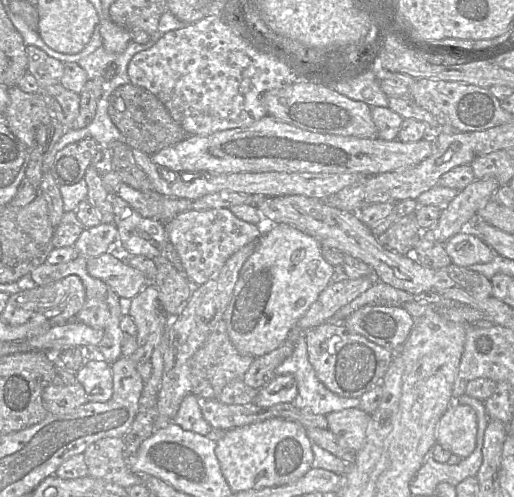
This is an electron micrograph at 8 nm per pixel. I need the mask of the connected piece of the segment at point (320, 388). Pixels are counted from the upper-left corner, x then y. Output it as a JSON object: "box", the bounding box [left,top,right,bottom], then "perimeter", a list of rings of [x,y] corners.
{"box":[276,333,359,415],"perimeter":[[[304,333],[295,340],[293,353],[276,369],[276,375],[291,374],[297,383],[297,395],[292,404],[312,414],[327,415],[348,408],[358,408],[359,398],[340,396],[329,390],[316,376],[307,352]]]}

